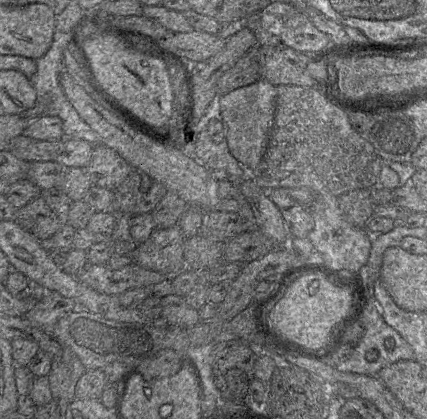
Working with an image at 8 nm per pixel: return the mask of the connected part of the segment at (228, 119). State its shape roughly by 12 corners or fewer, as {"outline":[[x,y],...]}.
{"outline":[[261,78],[217,99],[230,152],[259,165],[277,86]]}

